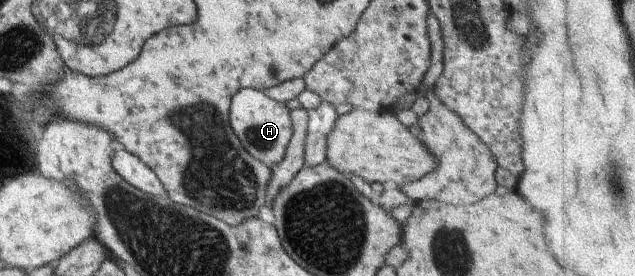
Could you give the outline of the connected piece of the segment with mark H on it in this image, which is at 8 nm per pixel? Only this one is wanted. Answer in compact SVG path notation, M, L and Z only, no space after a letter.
M240 89L232 97L230 107L230 125L238 139L242 141L244 149L262 161L267 166L274 167L278 161L282 161L286 155L286 147L293 135L290 112L285 103L268 97L263 91L256 89Z

